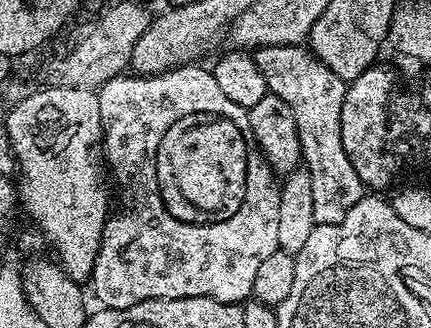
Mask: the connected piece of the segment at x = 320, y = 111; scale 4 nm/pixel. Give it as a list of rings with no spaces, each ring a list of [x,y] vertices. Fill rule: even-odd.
[[[306,44],[261,45],[253,56],[261,75],[265,75],[267,92],[277,95],[293,111],[297,139],[301,143],[302,164],[313,179],[313,219],[317,225],[341,223],[349,211],[365,196],[363,181],[353,171],[341,143],[341,103],[345,103],[348,82],[333,75]]]

